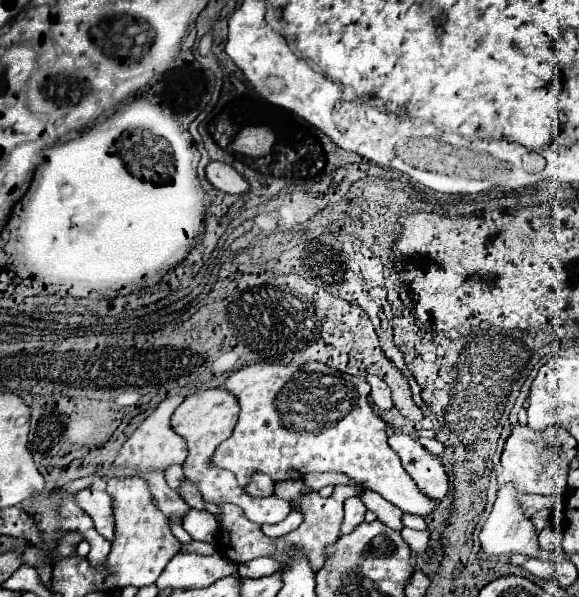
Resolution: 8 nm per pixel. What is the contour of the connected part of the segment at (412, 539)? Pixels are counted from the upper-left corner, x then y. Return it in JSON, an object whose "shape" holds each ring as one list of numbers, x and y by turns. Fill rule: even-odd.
{"shape":[[403,528,401,536,411,546,411,550,415,550,415,554,425,554,427,552,429,532,419,532,419,530,411,530,411,528]]}

